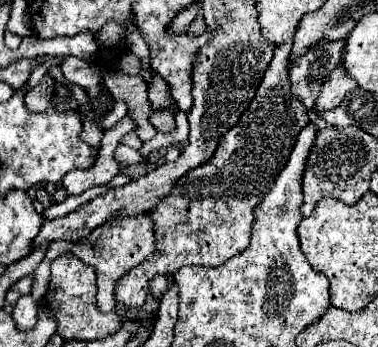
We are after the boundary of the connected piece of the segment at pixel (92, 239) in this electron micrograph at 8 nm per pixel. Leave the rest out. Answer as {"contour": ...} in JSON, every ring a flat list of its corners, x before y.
{"contour":[[137,213,137,215,125,215,125,217,117,217,111,219,109,223,103,223,101,227,95,227,85,239,73,241,73,243,63,243,63,241,55,241,49,245,43,261,39,263,37,271,33,273,33,287,31,287,31,297,35,301,39,301,49,285,49,267,51,263,63,255,63,253,71,253,75,257,79,257,85,265,95,269,97,275,97,309,103,313,113,311,113,307,117,307,117,303,113,301,113,291,117,287,117,279,121,279,121,275,125,275,125,271,131,271,133,267,137,267,137,263,143,263,145,259,149,259,155,251,155,235,153,235,153,219,149,219,149,213]]}

